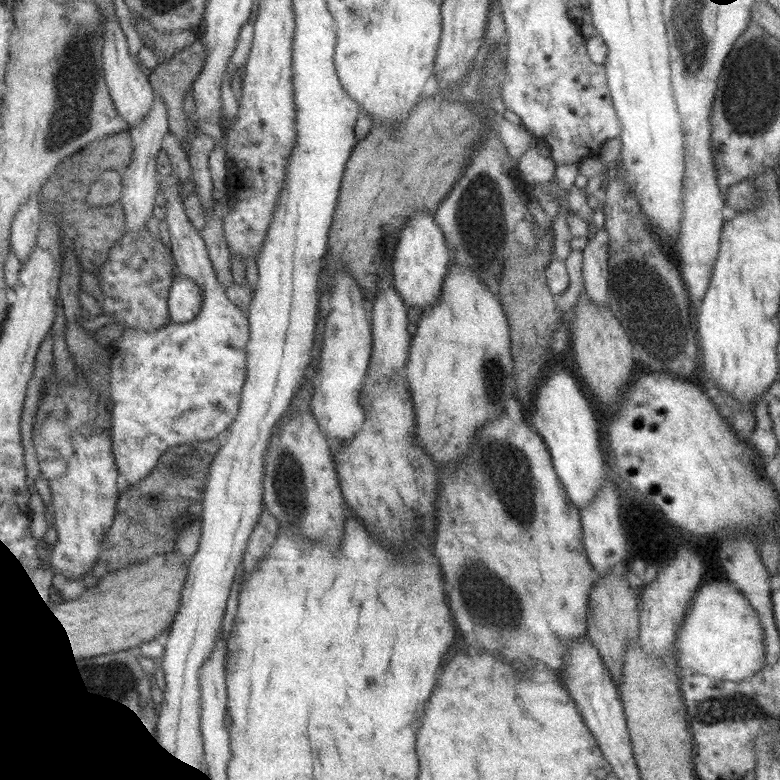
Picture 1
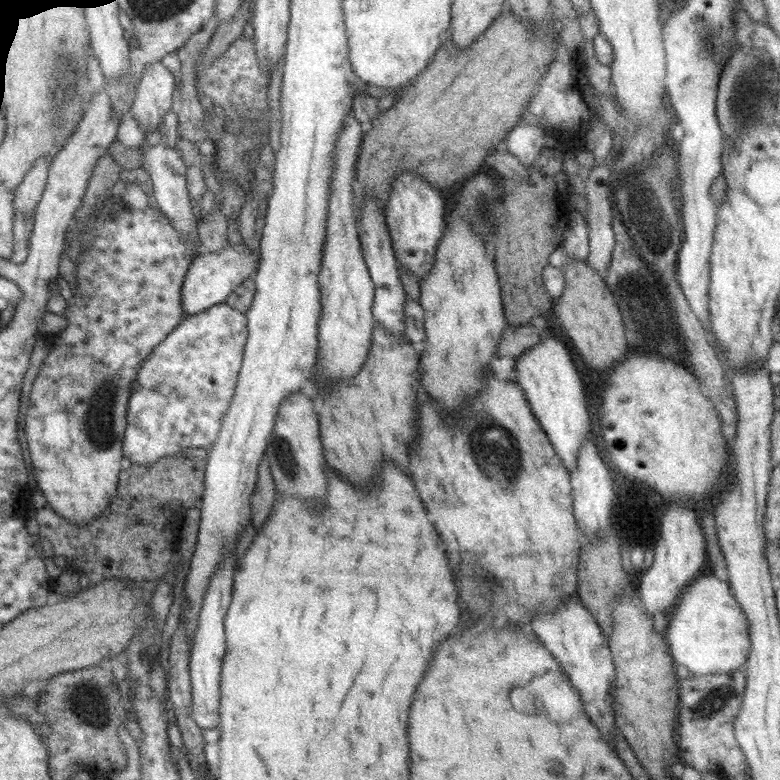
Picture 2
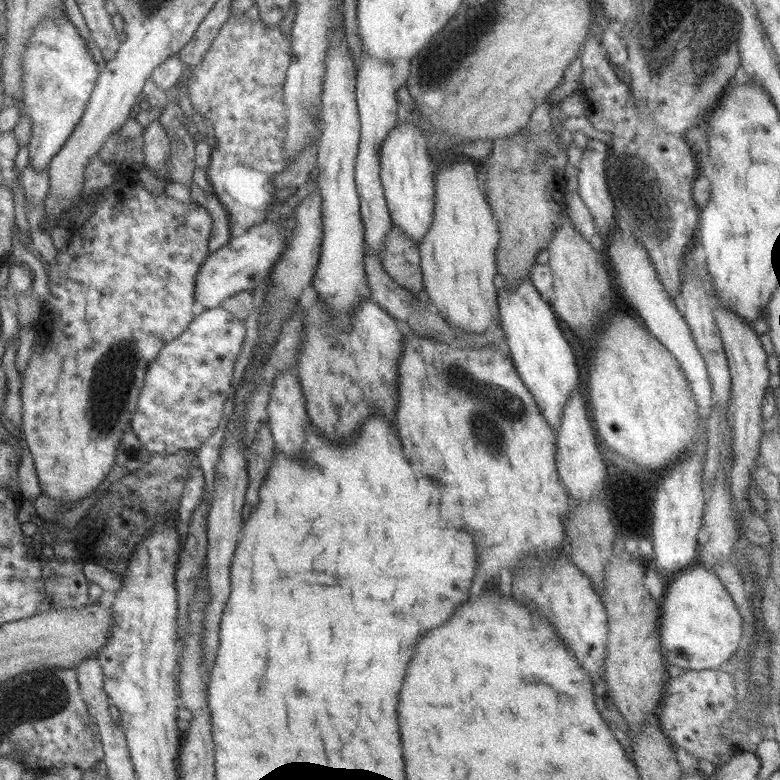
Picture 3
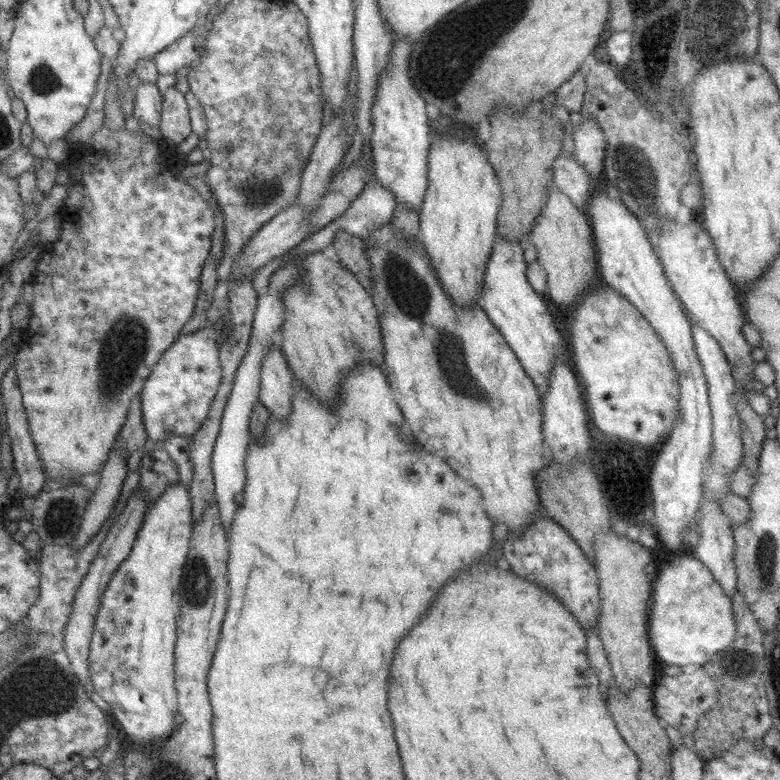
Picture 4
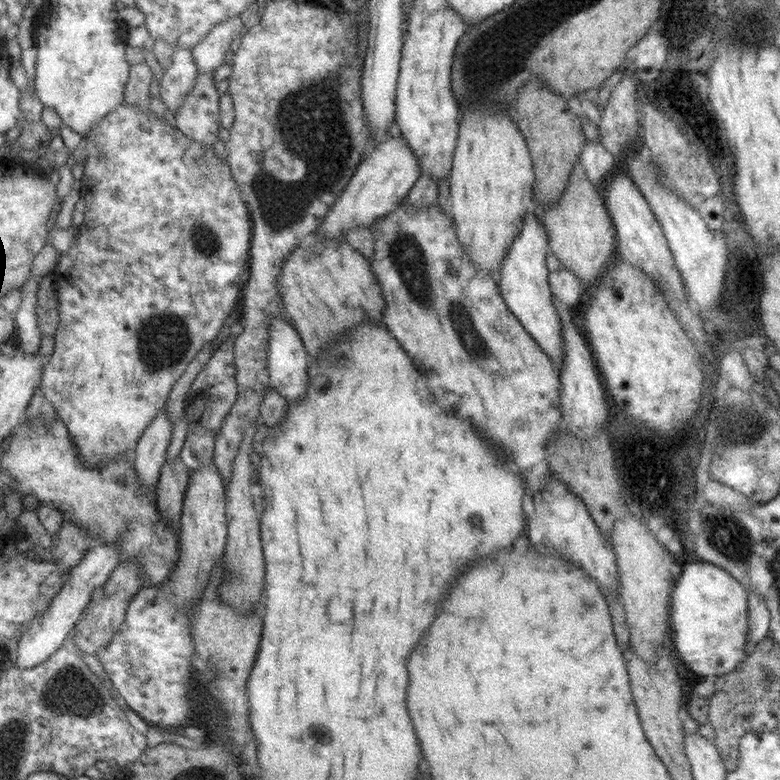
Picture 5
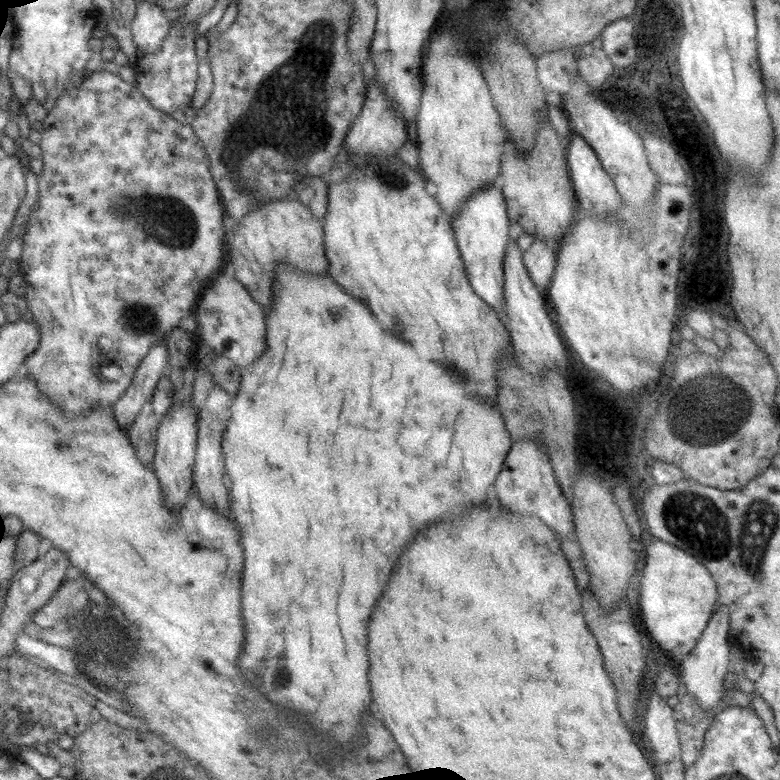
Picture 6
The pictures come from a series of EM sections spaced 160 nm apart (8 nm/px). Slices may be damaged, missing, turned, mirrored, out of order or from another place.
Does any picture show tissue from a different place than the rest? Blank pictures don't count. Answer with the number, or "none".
none

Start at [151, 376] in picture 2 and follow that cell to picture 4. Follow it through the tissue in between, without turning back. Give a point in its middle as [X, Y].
[180, 390]

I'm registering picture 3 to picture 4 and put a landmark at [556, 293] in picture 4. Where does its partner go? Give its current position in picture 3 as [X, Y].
[556, 293]

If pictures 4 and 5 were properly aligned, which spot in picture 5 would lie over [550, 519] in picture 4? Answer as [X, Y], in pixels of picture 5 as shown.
[580, 532]

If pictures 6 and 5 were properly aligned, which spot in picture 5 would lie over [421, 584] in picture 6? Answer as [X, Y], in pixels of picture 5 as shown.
[451, 597]

